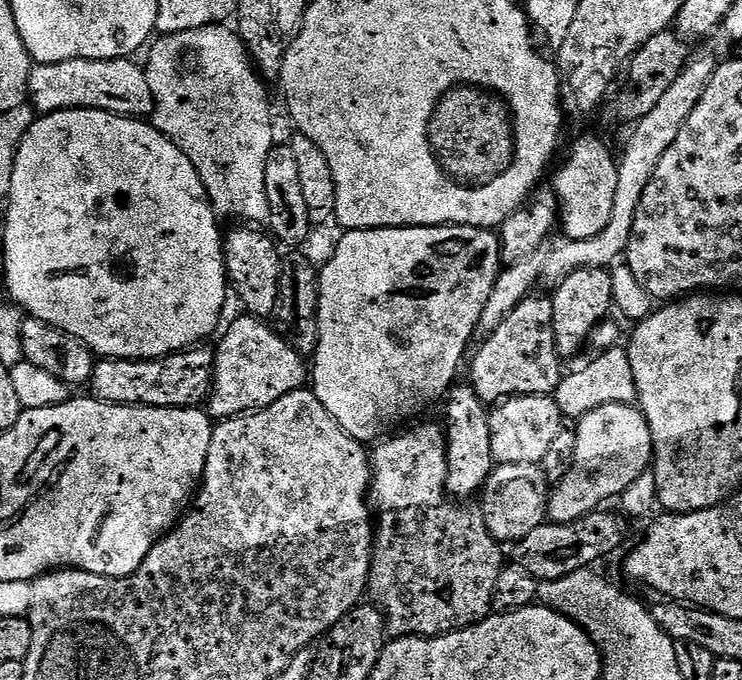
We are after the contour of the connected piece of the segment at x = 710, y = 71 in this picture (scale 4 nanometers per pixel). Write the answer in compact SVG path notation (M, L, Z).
M700 56L689 59L687 68L678 74L674 86L666 90L664 97L659 100L658 106L646 114L646 118L635 121L632 137L624 148L624 153L619 153L616 173L618 174L618 186L614 189L614 210L610 210L610 222L594 238L582 238L581 240L565 239L551 253L547 253L544 260L542 280L549 286L555 286L563 282L567 276L574 274L583 268L611 269L627 253L630 234L634 230L634 218L638 214L638 202L642 202L642 194L646 194L646 186L650 186L650 178L654 178L654 170L658 170L658 162L662 162L662 154L670 150L674 138L682 130L686 118L698 104L708 81L711 80L718 67L718 60L712 56Z

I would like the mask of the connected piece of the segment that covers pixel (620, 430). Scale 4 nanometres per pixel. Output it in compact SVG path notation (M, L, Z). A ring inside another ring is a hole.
M599 404L594 410L579 417L575 425L576 448L572 452L570 467L564 479L555 485L556 493L550 496L546 504L546 516L553 524L565 524L582 518L588 512L595 512L611 496L619 497L635 482L639 475L650 468L652 463L652 435L648 423L639 407L626 404Z

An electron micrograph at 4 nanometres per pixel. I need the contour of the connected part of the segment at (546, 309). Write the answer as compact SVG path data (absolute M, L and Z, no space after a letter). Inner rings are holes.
M548 298L532 299L523 300L504 318L472 360L470 385L485 405L495 406L513 396L552 396L560 384L562 371L552 334L552 302Z

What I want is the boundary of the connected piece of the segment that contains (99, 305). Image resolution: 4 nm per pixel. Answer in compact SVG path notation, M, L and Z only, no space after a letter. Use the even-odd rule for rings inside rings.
M67 108L64 112L41 115L33 121L17 150L6 206L8 221L4 224L4 280L8 283L6 292L11 303L24 312L28 311L31 319L41 320L64 335L79 340L97 357L159 360L161 356L172 356L207 341L204 339L216 327L221 327L220 315L224 312L228 296L230 300L230 285L228 269L224 266L222 231L216 225L217 214L208 201L202 178L198 178L198 170L194 170L190 158L186 158L176 143L165 138L151 123L130 116L115 116L113 112L100 112L97 108Z

